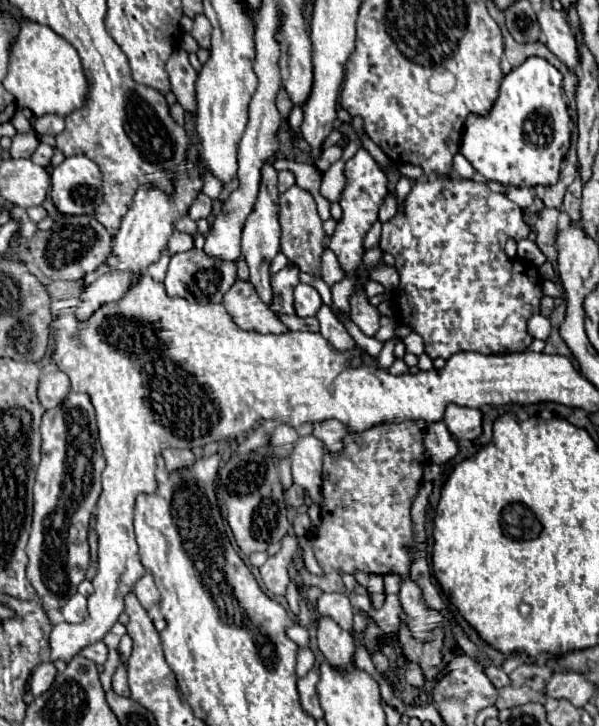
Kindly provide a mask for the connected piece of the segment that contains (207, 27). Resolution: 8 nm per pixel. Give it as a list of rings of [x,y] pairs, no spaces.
[[[205,15],[195,17],[195,25],[193,25],[191,35],[195,37],[195,41],[199,43],[201,49],[209,49],[211,47],[211,23],[209,23],[209,19]]]

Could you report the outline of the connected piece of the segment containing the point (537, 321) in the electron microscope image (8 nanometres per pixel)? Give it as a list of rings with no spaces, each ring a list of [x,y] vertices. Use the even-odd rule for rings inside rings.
[[[533,315],[529,319],[529,333],[535,337],[535,339],[547,339],[549,337],[549,331],[551,331],[551,323],[547,317],[543,315]]]

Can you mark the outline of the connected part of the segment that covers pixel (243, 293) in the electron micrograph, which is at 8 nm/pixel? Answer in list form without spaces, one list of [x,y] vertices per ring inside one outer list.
[[[239,281],[233,285],[233,289],[225,295],[223,305],[231,319],[237,323],[237,327],[245,331],[257,331],[257,333],[287,333],[287,327],[277,321],[277,317],[269,311],[265,303],[259,301],[255,289],[251,283]]]

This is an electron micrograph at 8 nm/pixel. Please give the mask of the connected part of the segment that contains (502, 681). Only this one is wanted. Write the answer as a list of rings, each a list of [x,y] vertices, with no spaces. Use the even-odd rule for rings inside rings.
[[[485,665],[485,669],[489,669],[489,679],[493,681],[493,685],[497,685],[497,689],[503,689],[503,687],[507,687],[511,683],[511,679],[509,679],[509,675],[505,671],[501,671],[501,669],[493,667],[493,665]]]

